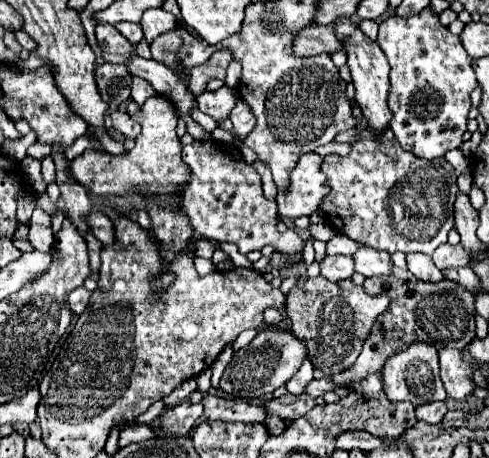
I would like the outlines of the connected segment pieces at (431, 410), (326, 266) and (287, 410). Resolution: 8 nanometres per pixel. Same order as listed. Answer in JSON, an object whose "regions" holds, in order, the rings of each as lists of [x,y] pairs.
{"regions":[[[[427,403],[427,405],[417,407],[417,419],[427,421],[427,423],[439,423],[445,413],[447,413],[445,403]]],[[[335,255],[335,257],[325,257],[321,261],[321,275],[329,281],[343,281],[351,279],[355,273],[355,259],[349,255]]],[[[285,395],[285,397],[271,397],[267,399],[267,403],[261,403],[261,409],[267,413],[267,415],[277,415],[285,421],[293,421],[297,417],[303,417],[311,407],[315,405],[315,399],[313,397],[307,397],[307,395]]]]}

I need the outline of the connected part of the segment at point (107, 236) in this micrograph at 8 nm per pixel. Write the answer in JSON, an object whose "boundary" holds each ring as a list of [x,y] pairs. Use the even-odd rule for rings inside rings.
{"boundary":[[[91,211],[91,215],[87,217],[87,223],[91,225],[95,237],[103,245],[113,245],[115,243],[115,225],[103,211]]]}

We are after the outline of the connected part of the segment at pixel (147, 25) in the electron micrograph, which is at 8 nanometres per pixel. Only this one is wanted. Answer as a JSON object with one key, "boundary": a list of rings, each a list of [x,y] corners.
{"boundary":[[[147,9],[147,13],[143,13],[143,21],[141,21],[141,27],[143,27],[143,33],[145,33],[145,39],[151,43],[155,37],[175,29],[177,25],[177,17],[165,9]]]}

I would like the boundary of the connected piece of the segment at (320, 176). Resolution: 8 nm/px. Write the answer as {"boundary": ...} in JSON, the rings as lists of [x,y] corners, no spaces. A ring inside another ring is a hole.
{"boundary":[[[305,153],[295,171],[291,171],[291,185],[277,193],[279,217],[301,217],[311,215],[319,209],[323,197],[329,193],[327,175],[321,169],[323,157],[317,153]]]}

